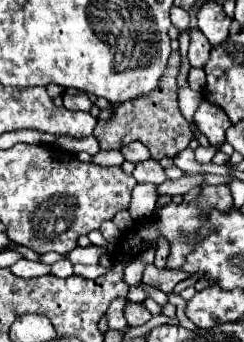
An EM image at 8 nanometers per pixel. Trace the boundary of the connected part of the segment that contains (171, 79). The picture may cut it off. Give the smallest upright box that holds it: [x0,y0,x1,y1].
[94,50,194,160]

